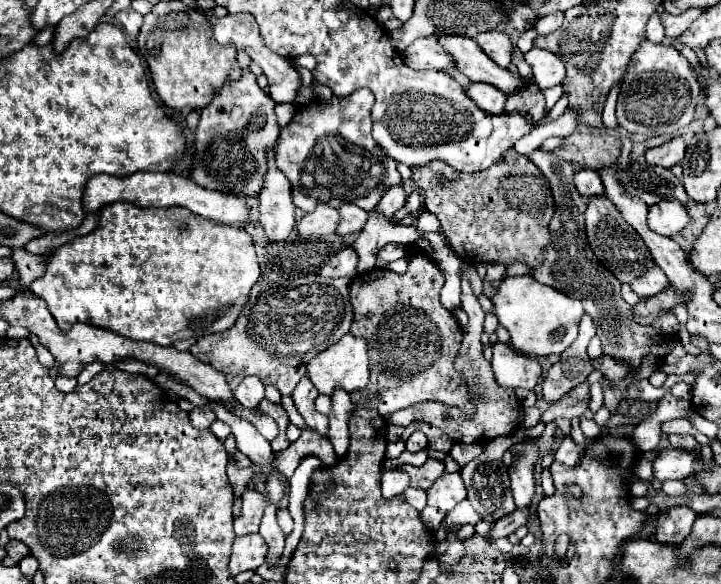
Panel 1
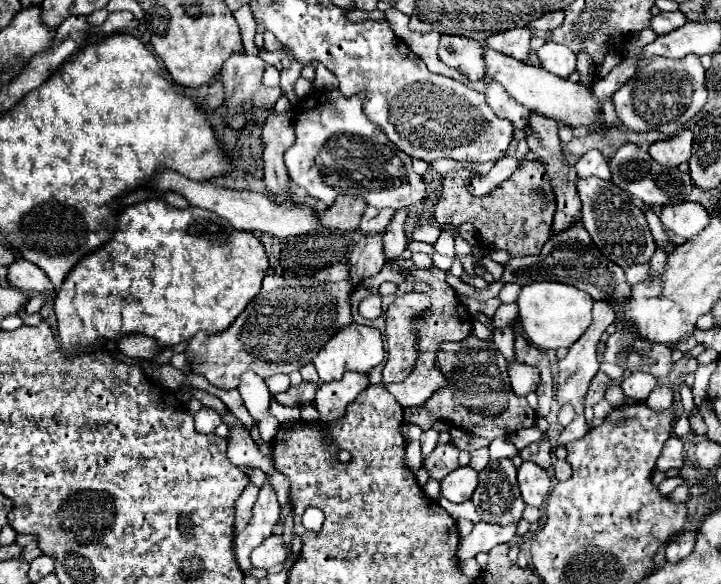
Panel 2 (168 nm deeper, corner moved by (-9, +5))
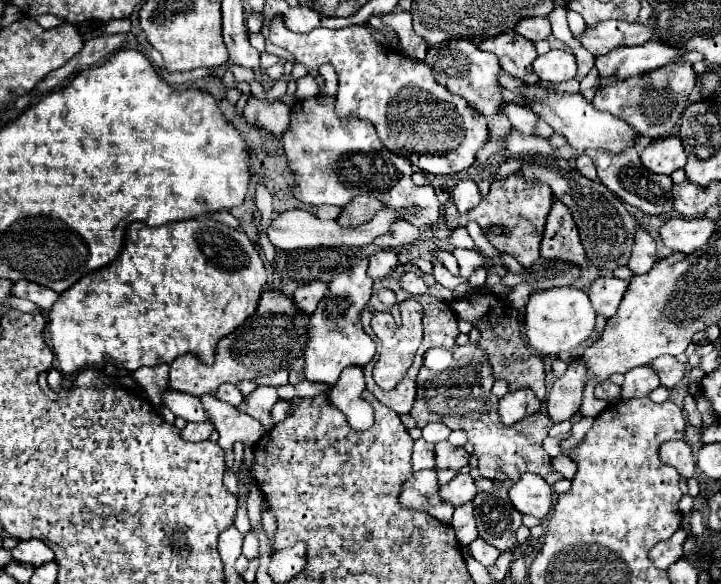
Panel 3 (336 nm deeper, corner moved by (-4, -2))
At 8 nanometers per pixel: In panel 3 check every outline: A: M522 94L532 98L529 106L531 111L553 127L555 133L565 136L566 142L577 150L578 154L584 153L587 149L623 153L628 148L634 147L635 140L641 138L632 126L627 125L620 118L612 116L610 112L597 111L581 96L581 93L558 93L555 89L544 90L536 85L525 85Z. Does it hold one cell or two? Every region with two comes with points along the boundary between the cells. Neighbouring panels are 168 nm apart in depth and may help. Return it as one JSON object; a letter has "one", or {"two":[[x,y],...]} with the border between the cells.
{"A":"one"}

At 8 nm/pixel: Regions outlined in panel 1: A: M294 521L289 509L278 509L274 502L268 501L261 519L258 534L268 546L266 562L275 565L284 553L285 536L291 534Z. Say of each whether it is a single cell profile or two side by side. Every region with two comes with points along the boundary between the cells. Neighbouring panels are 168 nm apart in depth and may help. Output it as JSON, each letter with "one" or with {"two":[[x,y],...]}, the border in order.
{"A":{"two":[[278,509],[275,512],[276,521],[280,530],[285,535]]}}

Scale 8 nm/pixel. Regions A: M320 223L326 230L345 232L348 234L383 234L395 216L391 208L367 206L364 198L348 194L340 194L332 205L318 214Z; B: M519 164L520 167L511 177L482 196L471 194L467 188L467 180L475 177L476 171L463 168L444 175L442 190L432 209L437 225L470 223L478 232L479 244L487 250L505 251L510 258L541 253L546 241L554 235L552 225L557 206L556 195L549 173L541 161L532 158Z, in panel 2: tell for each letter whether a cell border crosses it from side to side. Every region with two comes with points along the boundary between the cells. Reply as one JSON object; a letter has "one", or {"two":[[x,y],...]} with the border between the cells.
{"A":{"two":[[367,206],[360,217],[357,226],[358,232]]},"B":"one"}

